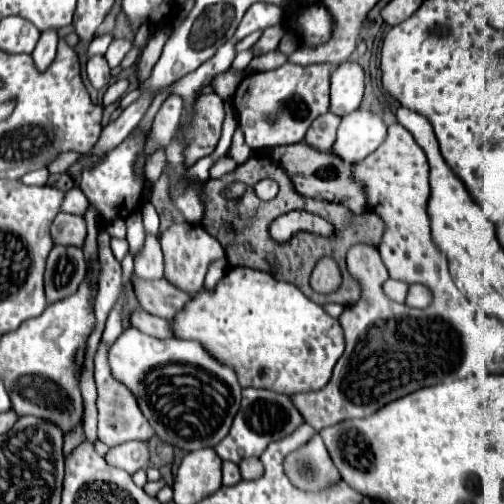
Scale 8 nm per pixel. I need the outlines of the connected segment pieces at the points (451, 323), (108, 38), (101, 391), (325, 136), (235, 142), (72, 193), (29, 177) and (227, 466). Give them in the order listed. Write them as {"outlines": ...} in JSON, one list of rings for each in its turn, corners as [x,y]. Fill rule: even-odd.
{"outlines":[[[[356,245],[348,251],[348,269],[358,277],[358,281],[362,281],[362,297],[340,315],[346,349],[338,359],[328,385],[318,391],[292,395],[294,405],[298,405],[298,411],[308,425],[320,431],[346,419],[368,417],[382,409],[382,405],[416,389],[462,379],[468,371],[472,373],[472,351],[464,351],[462,345],[458,345],[458,337],[462,337],[460,317],[474,317],[476,311],[466,295],[456,289],[448,271],[446,255],[440,249],[426,251],[424,263],[428,263],[428,287],[434,301],[430,307],[420,311],[384,295],[382,287],[388,271],[376,249]]],[[[112,31],[94,37],[94,41],[92,41],[90,47],[88,47],[88,59],[94,57],[94,55],[104,55],[106,49],[108,49],[108,45],[112,43],[112,39],[114,39],[114,33],[112,33]]],[[[100,341],[96,357],[94,357],[94,379],[96,379],[96,387],[98,387],[98,399],[96,399],[96,407],[98,407],[98,439],[102,443],[106,443],[108,447],[116,447],[116,445],[132,441],[132,439],[148,441],[150,437],[154,437],[154,429],[146,421],[146,417],[142,415],[134,393],[124,383],[120,383],[118,379],[112,377],[110,365],[108,365],[108,349],[110,349],[110,345]]],[[[326,113],[326,115],[318,117],[310,125],[304,141],[308,145],[320,149],[320,151],[330,151],[330,147],[336,141],[336,129],[338,129],[338,125],[340,125],[340,117],[336,117],[334,113]]],[[[236,125],[236,131],[234,131],[234,137],[232,137],[232,149],[230,149],[230,153],[228,155],[232,155],[232,157],[236,157],[236,161],[246,161],[246,159],[250,159],[252,157],[252,149],[246,145],[246,141],[244,141],[244,133],[242,133],[242,129],[240,129],[240,125]]],[[[72,187],[72,189],[66,193],[66,201],[62,203],[62,211],[84,215],[86,209],[88,209],[88,199],[86,199],[86,195],[82,193],[82,189]]],[[[38,169],[38,171],[26,173],[26,175],[22,177],[22,183],[26,183],[26,185],[44,185],[44,183],[48,181],[48,177],[50,177],[48,169]]],[[[223,461],[223,486],[232,486],[242,480],[239,467],[230,461]]]]}

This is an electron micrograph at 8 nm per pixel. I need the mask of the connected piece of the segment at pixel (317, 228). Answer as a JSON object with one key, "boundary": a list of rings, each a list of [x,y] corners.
{"boundary":[[[305,210],[291,211],[278,217],[270,225],[270,235],[276,241],[288,241],[298,231],[310,231],[310,233],[318,233],[318,235],[330,235],[332,233],[328,221],[324,221],[324,219],[320,219],[320,216]]]}

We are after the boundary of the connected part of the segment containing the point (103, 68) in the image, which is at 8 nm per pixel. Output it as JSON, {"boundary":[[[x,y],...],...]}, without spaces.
{"boundary":[[[94,57],[94,61],[88,61],[88,81],[94,89],[104,89],[110,85],[110,67],[106,65],[104,57]]]}

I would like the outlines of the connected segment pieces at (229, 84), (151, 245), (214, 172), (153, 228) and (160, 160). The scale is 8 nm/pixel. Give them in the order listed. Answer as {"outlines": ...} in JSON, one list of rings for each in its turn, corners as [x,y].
{"outlines":[[[[234,68],[228,69],[226,73],[218,75],[214,81],[212,81],[212,87],[214,91],[222,97],[222,99],[228,99],[234,95],[234,89],[237,89],[241,79],[244,77],[245,70],[238,70]]],[[[146,235],[144,251],[134,259],[134,273],[140,279],[154,281],[164,277],[164,257],[158,243],[158,237]]],[[[222,157],[210,167],[210,179],[220,179],[222,175],[232,173],[240,163],[236,163],[232,157]]],[[[146,201],[142,207],[142,219],[144,219],[146,233],[150,233],[150,235],[158,233],[158,213],[150,201]]],[[[154,149],[148,157],[146,157],[146,163],[144,163],[144,175],[146,175],[146,181],[148,183],[156,183],[164,171],[164,165],[166,165],[166,159],[164,159],[164,149]]]]}

